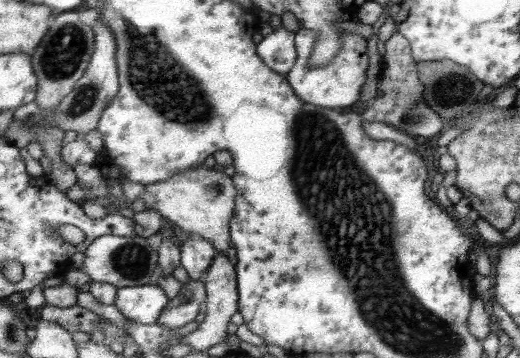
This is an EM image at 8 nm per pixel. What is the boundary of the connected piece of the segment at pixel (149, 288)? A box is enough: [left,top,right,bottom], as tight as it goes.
[114,283,170,325]

